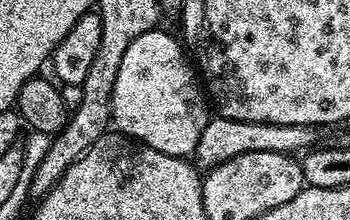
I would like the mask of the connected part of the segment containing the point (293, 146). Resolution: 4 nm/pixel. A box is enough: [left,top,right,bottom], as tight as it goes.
[194,115,317,171]

